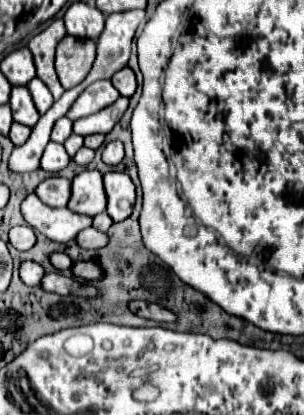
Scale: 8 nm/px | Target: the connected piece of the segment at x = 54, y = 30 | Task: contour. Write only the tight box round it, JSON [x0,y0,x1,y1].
[28,18,66,100]

